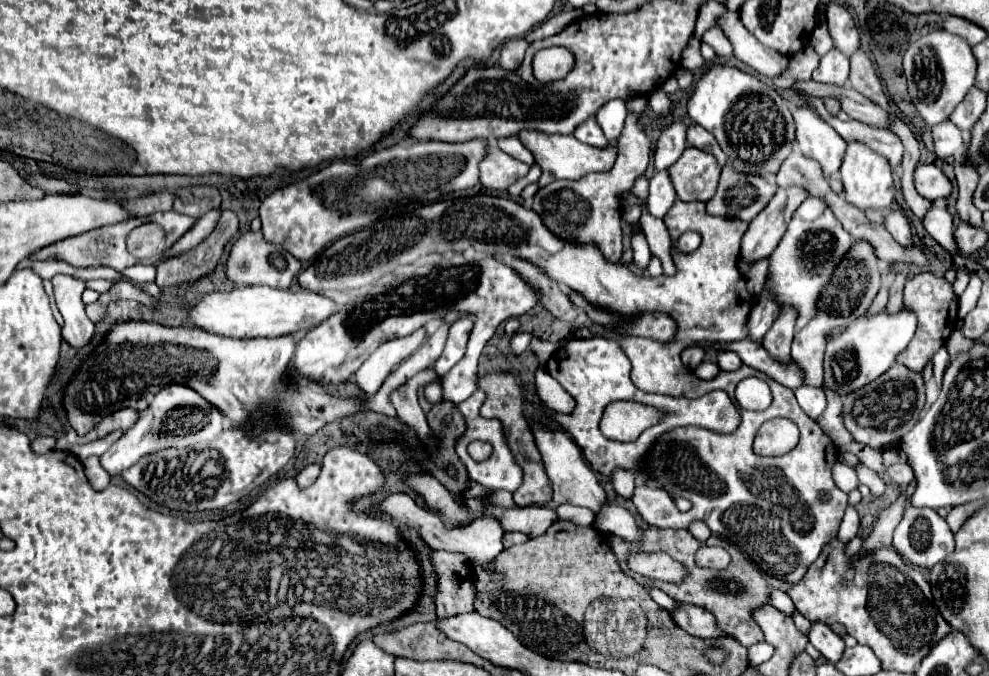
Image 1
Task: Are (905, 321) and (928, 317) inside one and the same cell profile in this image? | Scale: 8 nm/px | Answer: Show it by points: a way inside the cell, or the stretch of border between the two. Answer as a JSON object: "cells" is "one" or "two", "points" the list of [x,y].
{"cells":"two","points":[[896,363],[897,356],[913,339],[918,324],[916,314],[912,313],[912,310],[904,305]]}

